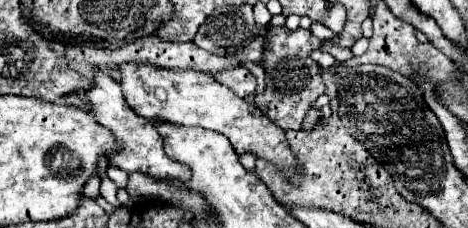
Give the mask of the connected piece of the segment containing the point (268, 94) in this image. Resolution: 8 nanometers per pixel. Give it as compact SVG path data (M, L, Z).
M268 27L264 37L266 37L264 53L266 91L262 95L256 95L254 103L270 121L274 121L274 125L298 131L302 127L302 119L310 103L324 93L324 83L318 77L320 67L308 57L310 51L320 47L320 41L306 29L290 31L286 27Z

